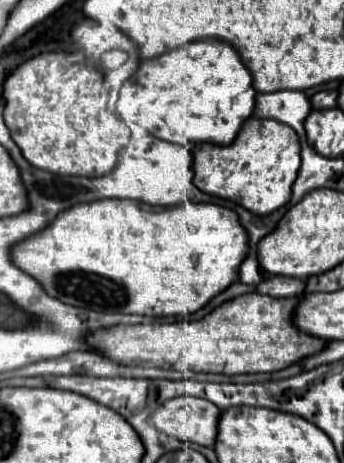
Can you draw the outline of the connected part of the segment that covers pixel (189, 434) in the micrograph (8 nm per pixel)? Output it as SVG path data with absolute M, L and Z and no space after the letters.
M180 395L156 409L152 421L162 433L170 437L214 447L220 415L222 409L218 409L214 403L190 395Z

